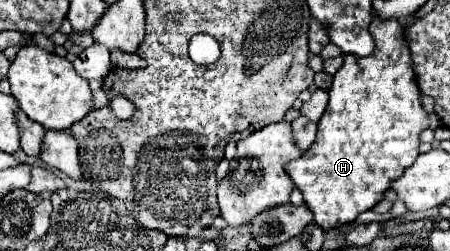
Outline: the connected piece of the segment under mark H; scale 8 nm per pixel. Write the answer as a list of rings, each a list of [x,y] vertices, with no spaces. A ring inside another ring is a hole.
[[[374,19],[370,23],[370,35],[376,45],[374,53],[368,57],[344,55],[344,67],[334,75],[334,83],[328,91],[328,107],[318,121],[316,143],[300,159],[290,161],[284,167],[294,185],[302,191],[304,205],[314,213],[314,221],[322,231],[342,227],[344,223],[354,223],[360,213],[382,201],[384,193],[390,189],[390,183],[418,157],[420,133],[430,127],[428,113],[420,103],[420,89],[416,85],[404,29],[396,19]]]

